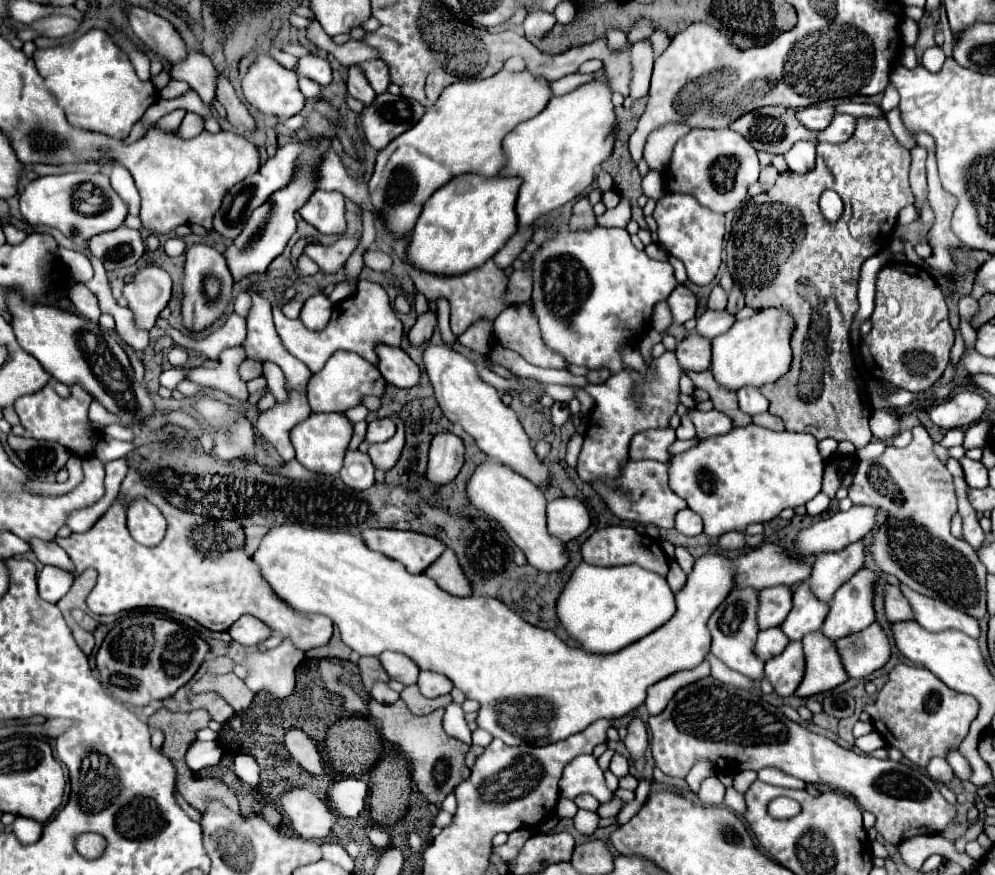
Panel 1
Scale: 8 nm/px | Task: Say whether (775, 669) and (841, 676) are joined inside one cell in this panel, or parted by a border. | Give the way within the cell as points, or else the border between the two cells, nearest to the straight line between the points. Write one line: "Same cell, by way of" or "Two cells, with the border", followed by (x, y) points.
Two cells, with the border (795, 695), (796, 690), (800, 687), (800, 684), (804, 679), (806, 667), (805, 652), (803, 649), (802, 641)

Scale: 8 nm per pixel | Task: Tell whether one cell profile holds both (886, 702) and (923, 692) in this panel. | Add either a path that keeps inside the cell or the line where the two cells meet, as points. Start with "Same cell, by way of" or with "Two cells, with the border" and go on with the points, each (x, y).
Same cell, by way of (893, 703), (904, 695)

